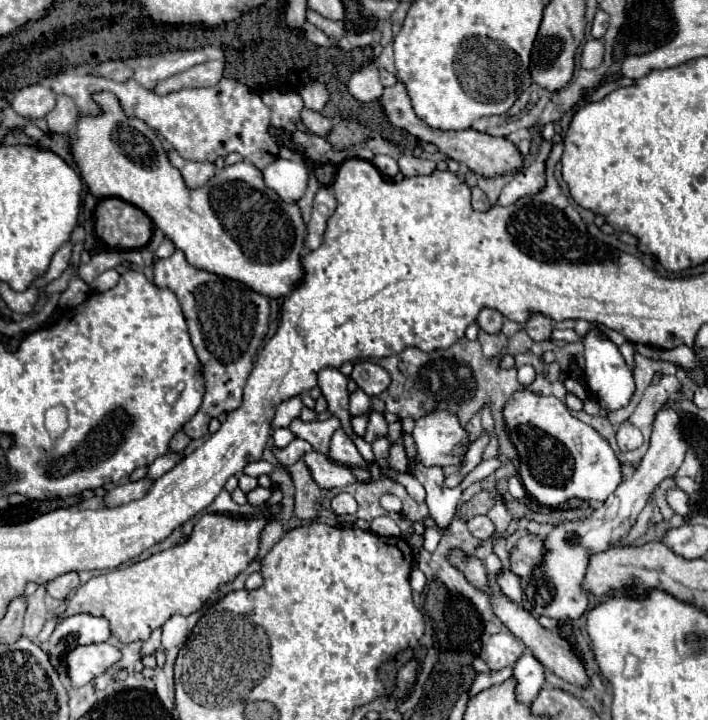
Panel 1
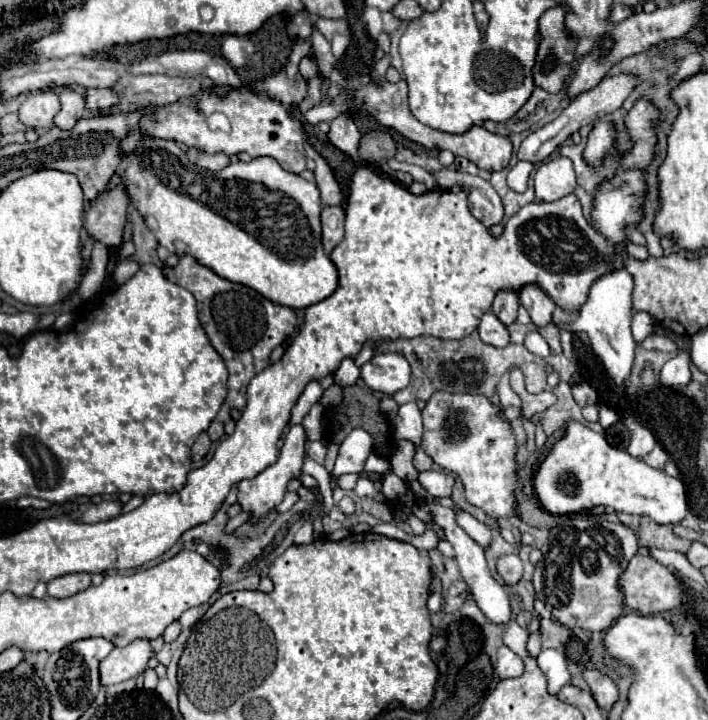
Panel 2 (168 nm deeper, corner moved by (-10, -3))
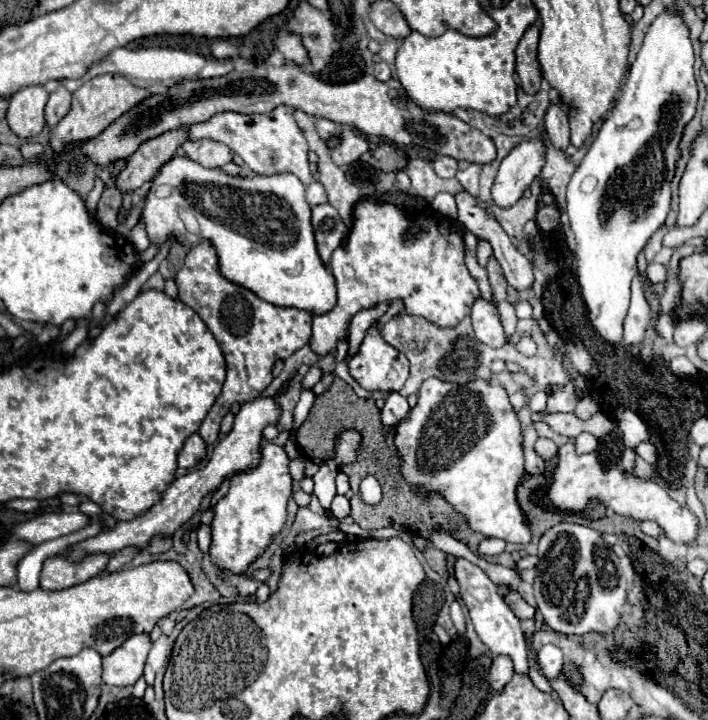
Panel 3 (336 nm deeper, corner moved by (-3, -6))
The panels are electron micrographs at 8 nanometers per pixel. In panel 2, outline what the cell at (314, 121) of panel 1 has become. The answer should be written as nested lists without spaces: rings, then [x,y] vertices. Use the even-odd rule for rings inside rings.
[[[341,114],[331,122],[331,130],[329,130],[329,142],[339,148],[341,152],[345,152],[347,156],[355,158],[357,156],[357,146],[359,146],[359,130],[355,126],[355,122],[351,120],[351,116]]]

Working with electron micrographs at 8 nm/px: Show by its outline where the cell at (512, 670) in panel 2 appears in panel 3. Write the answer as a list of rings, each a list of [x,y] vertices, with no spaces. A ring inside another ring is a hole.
[[[506,655],[494,657],[494,663],[490,667],[490,687],[494,691],[502,691],[506,687],[506,683],[512,679],[514,669],[512,669],[512,659],[508,659]]]

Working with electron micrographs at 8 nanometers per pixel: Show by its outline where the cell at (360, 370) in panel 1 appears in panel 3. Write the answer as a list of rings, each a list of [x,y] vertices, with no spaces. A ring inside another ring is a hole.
[[[374,321],[358,349],[356,355],[348,359],[350,375],[366,389],[366,391],[400,391],[408,379],[408,359],[402,351],[396,351],[392,345],[384,343],[378,331],[378,321]]]

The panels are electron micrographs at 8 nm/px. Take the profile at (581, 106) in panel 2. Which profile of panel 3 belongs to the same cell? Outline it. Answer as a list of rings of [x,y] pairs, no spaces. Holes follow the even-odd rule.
[[[528,139],[504,157],[492,185],[492,201],[506,209],[512,207],[544,165],[544,145],[540,139]]]

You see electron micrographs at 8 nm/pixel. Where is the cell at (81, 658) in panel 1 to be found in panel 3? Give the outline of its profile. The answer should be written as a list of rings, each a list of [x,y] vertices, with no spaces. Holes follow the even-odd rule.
[[[146,633],[126,639],[118,649],[102,659],[102,681],[106,685],[118,687],[134,685],[144,673],[144,663],[150,647],[152,643]]]

